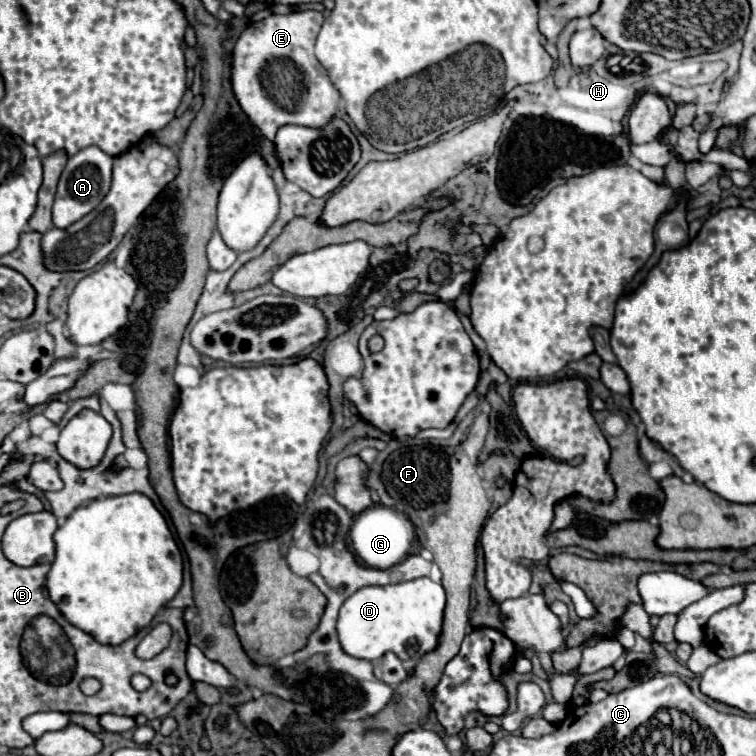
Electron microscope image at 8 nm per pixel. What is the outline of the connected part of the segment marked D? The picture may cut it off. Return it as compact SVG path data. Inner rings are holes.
M415 578L389 586L367 586L345 600L339 612L337 634L343 650L355 658L377 660L385 652L397 654L401 660L419 662L425 654L439 646L443 632L445 590L431 578Z

